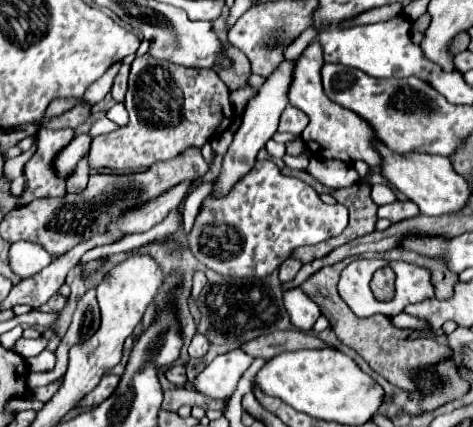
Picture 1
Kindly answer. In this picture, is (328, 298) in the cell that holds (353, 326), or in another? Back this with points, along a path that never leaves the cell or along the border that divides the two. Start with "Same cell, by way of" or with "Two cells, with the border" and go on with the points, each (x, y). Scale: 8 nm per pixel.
Same cell, by way of (338, 314)

